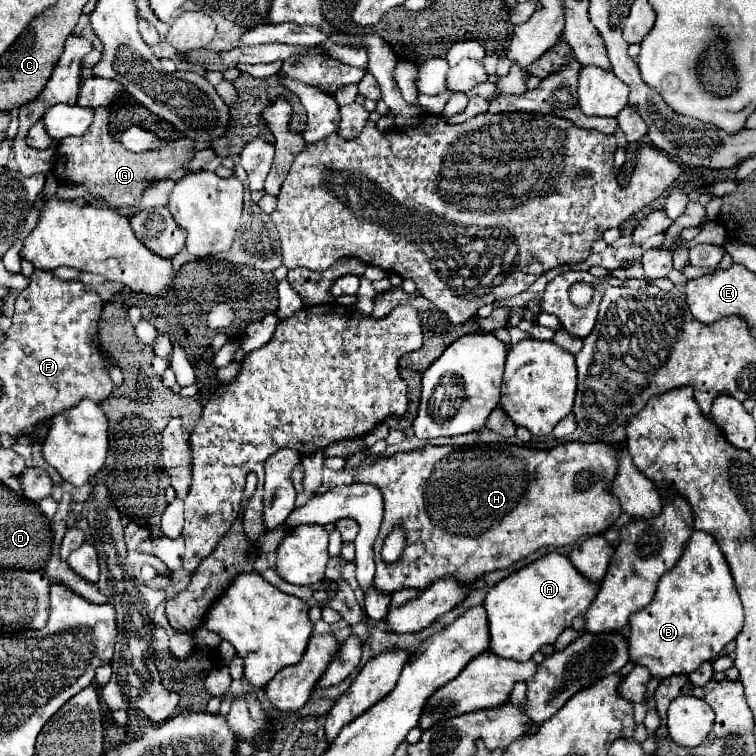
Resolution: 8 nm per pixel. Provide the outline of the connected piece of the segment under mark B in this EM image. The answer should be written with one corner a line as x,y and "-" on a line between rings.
694,531
686,551
658,581
652,605
630,617
630,659
650,669
656,677
688,675
700,663
712,661
736,639
744,613
732,573
712,535

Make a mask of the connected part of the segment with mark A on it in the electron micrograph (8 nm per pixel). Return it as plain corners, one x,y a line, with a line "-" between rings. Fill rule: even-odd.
548,553
546,557
508,575
496,583
484,599
490,629
490,651
514,661
532,659
534,653
542,651
542,647
554,645
558,635
570,627
572,619
588,609
598,587
600,585
588,585
588,581
572,569
572,563
558,553

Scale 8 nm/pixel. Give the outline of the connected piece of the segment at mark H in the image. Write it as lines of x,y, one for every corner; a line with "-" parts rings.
568,441
568,443
556,445
556,447
546,449
546,451
524,449
524,447
518,447
518,445
512,445
512,443
472,443
472,445
444,445
444,447
424,445
424,447
418,447
410,453
396,453
392,457
378,459
376,463
360,469
354,477
354,481
358,481
358,483
378,485
382,495
384,495
384,519
382,519
382,525
380,525
380,533
374,541
374,559
380,559
382,539
390,533
390,529
394,525
402,525
406,529
406,539
408,539
406,547
408,549
404,549
402,557
394,565
386,565
384,561
376,561
374,589
380,591
380,593
386,593
386,595
394,593
398,589
406,589
406,587
426,589
442,577
452,577
452,579
468,585
476,577
482,577
484,573
490,573
490,571
496,571
496,569
506,569
512,563
532,555
534,551
538,551
542,547
550,547
550,545
552,547
564,547
564,545
572,545
582,535
598,535
608,525
612,525
618,519
620,511
622,511
616,497
612,497
606,491
606,489
610,489
610,483
612,483
614,475
616,475
616,451
610,445
604,445
604,443
582,443
582,441

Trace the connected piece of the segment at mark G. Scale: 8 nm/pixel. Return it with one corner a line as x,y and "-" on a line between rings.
108,107
94,109
94,123
82,137
64,137
58,143
56,157
54,157
54,175
64,177
62,183
72,183
84,187
84,191
94,201
104,201
112,207
130,207
134,209
128,219
138,215
138,205
142,199
142,193
156,181
168,179
170,173
184,167
194,157
194,141
192,139
176,139
166,141
164,147
144,151
144,153
132,153
128,151
120,141
116,141
110,135
108,129

